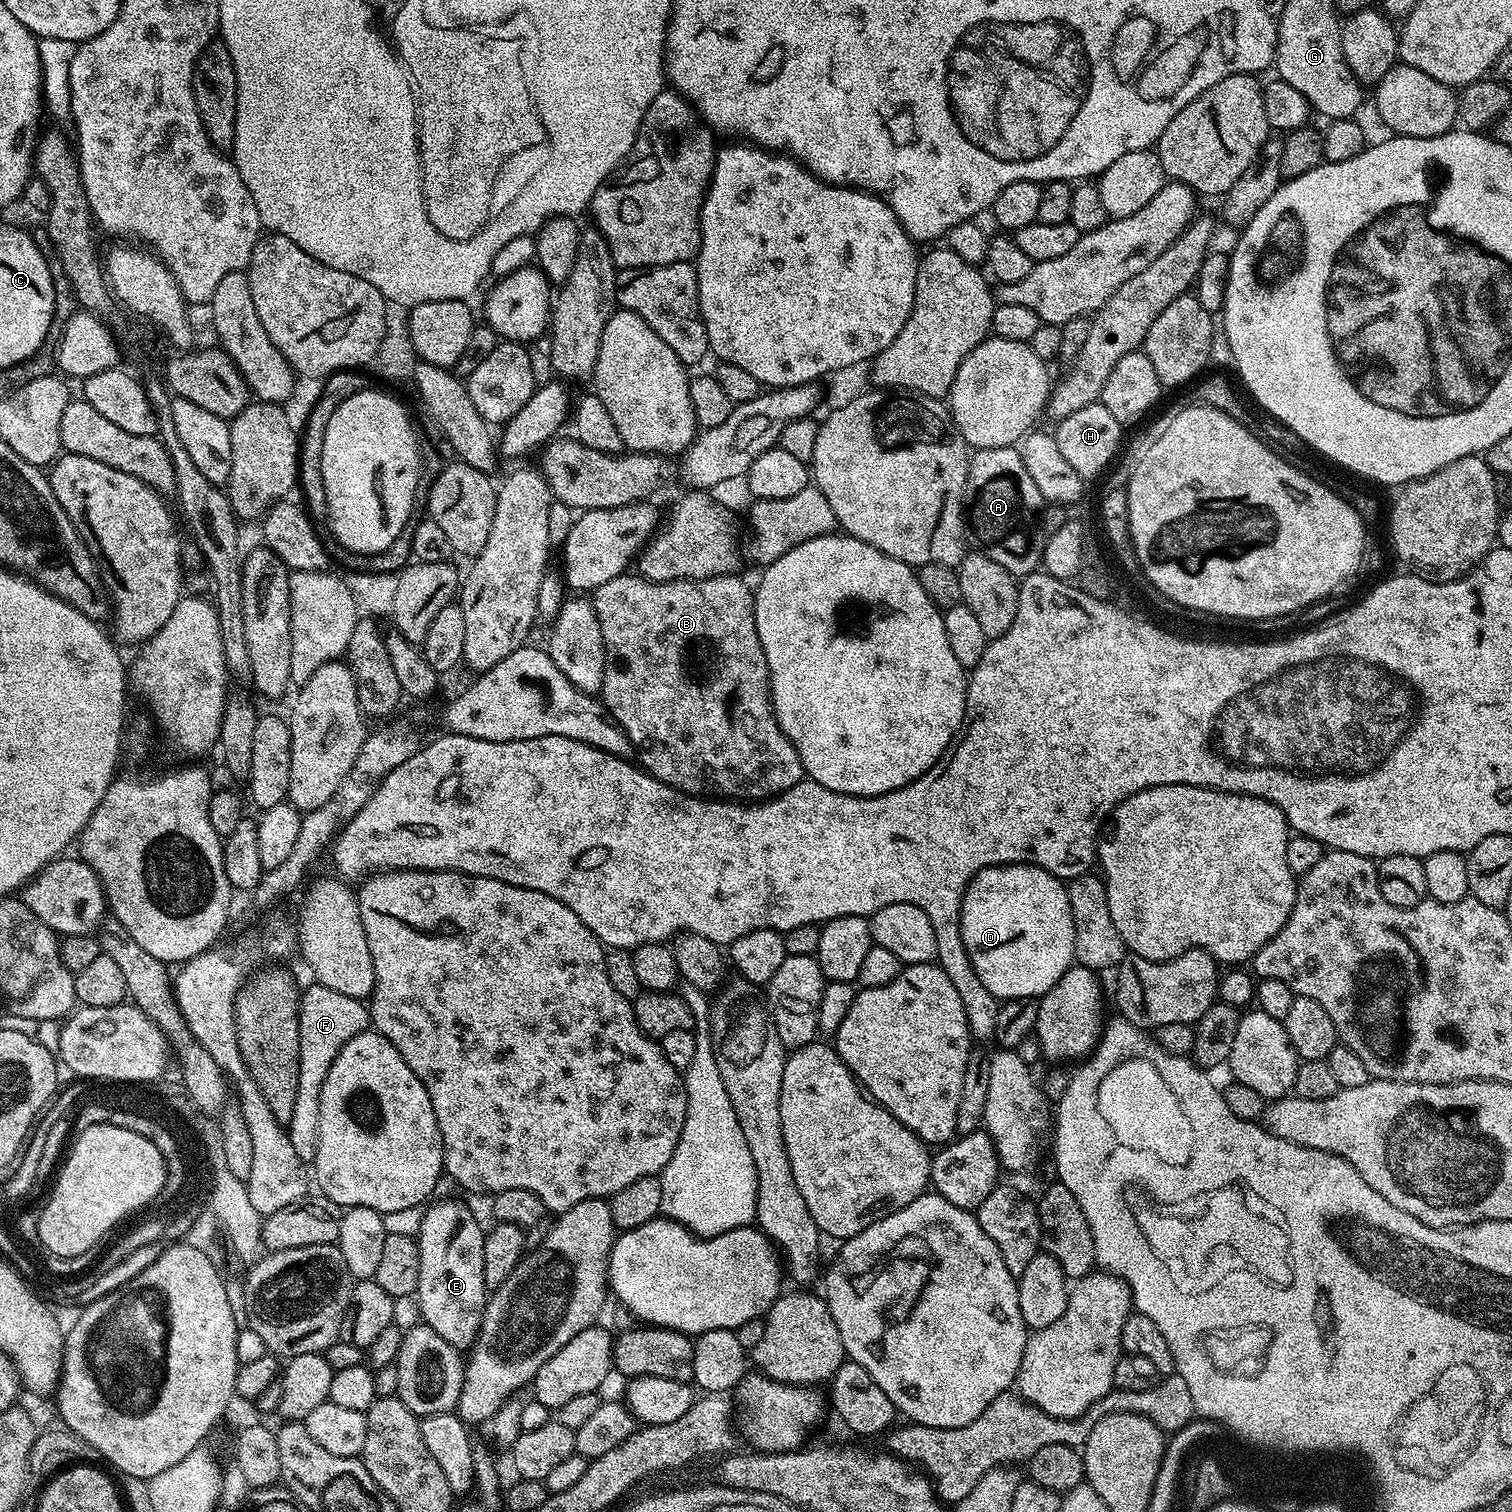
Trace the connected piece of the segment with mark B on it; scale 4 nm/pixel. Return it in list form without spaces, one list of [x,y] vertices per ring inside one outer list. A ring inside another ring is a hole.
[[[625,574],[618,578],[610,578],[610,582],[595,588],[590,599],[594,606],[594,614],[602,626],[604,643],[604,677],[599,695],[602,697],[608,716],[615,720],[615,724],[625,732],[633,744],[635,759],[643,771],[649,772],[663,784],[688,793],[689,796],[735,798],[740,802],[770,800],[805,779],[802,758],[798,758],[798,750],[794,750],[790,738],[786,738],[786,734],[778,726],[776,715],[772,712],[766,654],[762,650],[756,625],[756,598],[750,584],[748,588],[747,582],[740,577],[740,574],[715,576],[705,580],[671,580],[670,582],[654,582],[639,574]]]

